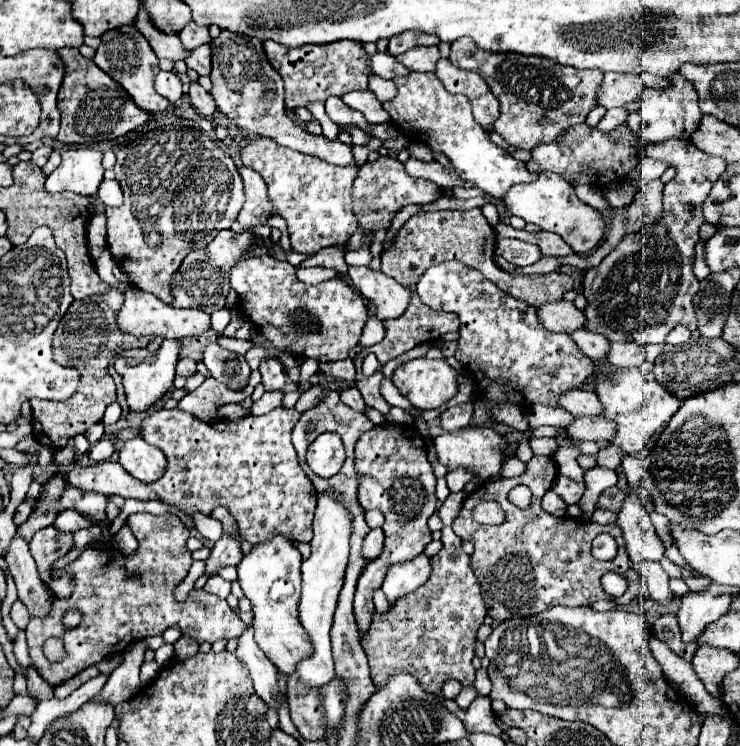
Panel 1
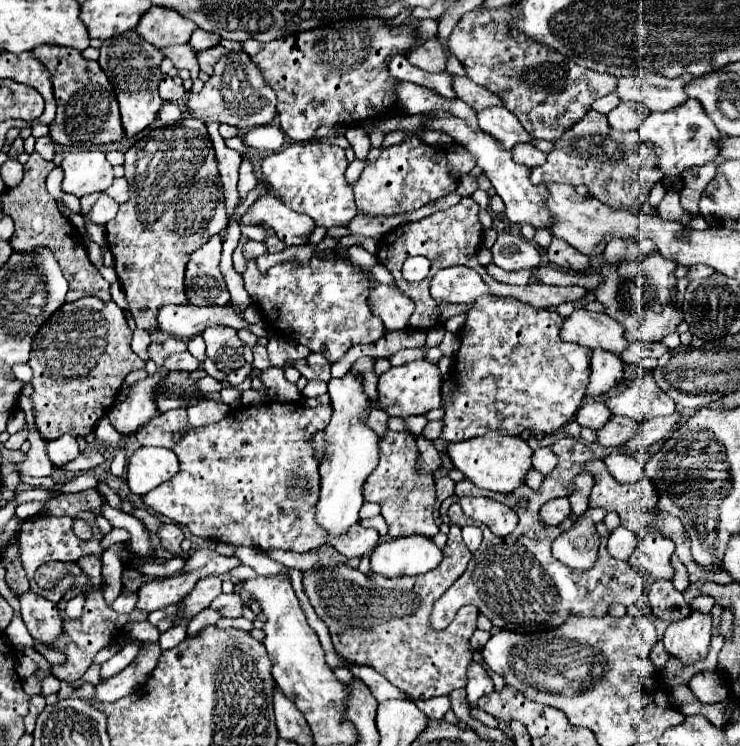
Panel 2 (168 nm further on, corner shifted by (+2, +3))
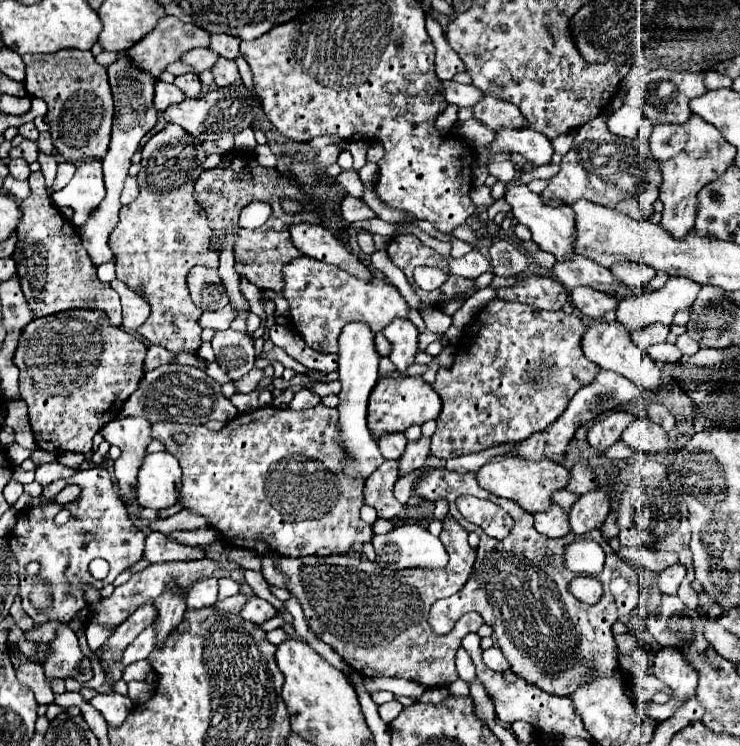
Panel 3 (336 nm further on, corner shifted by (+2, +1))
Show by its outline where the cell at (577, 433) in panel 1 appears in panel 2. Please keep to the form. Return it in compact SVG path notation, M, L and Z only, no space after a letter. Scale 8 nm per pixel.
M611 416L611 420L603 428L595 430L595 436L597 436L597 442L601 446L607 446L607 448L609 446L621 446L623 442L627 442L635 436L637 428L639 428L639 424L631 418Z

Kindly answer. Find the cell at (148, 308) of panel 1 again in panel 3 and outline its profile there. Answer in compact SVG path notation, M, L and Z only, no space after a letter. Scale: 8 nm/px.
M227 304L223 310L217 312L205 312L201 316L201 326L203 328L213 328L213 330L225 330L231 326L231 322L237 318L239 310L231 304Z

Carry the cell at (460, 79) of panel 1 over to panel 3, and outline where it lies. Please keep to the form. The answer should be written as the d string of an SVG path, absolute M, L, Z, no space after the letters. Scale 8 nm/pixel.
M485 96L473 110L475 110L475 118L485 122L485 126L489 126L491 130L501 130L501 126L509 126L513 130L527 128L527 122L519 114L519 108L505 100Z

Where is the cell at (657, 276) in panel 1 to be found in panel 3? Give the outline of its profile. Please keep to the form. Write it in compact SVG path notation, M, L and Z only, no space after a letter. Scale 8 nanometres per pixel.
M655 326L655 328L645 328L645 330L639 330L639 332L633 332L633 342L641 348L641 350L647 350L649 346L657 344L657 342L665 342L669 334L669 328L665 326Z

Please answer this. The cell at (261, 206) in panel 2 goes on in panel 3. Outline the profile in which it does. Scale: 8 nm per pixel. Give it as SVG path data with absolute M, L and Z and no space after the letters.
M295 224L291 226L291 238L293 244L311 258L317 258L321 262L329 262L333 266L341 266L345 272L369 280L373 274L363 266L363 262L353 254L341 240L323 226L311 226L311 224Z

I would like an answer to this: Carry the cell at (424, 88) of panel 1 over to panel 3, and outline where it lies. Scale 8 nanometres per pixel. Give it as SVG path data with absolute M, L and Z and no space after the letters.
M517 180L507 182L507 192L505 192L507 202L511 204L511 212L513 216L519 220L519 224L527 226L533 232L533 242L543 250L553 254L557 260L567 260L571 258L573 250L573 226L575 226L575 218L573 218L573 208L571 206L557 206L551 208L547 206L539 194L533 194L525 184L517 184Z

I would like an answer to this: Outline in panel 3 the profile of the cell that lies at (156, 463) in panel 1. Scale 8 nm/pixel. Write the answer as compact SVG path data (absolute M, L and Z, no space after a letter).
M169 452L147 454L139 470L139 506L163 510L177 502L177 486L181 486L181 466Z

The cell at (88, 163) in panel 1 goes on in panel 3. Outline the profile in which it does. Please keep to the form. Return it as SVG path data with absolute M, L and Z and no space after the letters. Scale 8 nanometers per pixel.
M99 160L81 162L71 182L63 190L51 196L51 200L57 206L73 208L71 222L77 228L85 224L89 214L99 206L103 198L105 198L105 186L103 186L103 172Z

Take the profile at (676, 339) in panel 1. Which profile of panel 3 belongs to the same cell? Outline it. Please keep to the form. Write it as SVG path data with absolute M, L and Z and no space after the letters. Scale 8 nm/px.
M687 333L678 336L675 345L683 355L693 355L699 349L697 341L691 338Z

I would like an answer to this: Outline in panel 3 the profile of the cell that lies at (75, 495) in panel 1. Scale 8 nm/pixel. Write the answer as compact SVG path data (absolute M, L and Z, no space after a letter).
M151 532L145 540L143 558L149 560L151 564L163 560L201 560L203 556L205 552L199 546L179 544L161 532Z

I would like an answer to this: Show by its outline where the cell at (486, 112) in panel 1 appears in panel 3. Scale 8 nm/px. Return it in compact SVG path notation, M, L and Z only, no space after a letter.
M503 128L497 132L497 140L493 142L493 146L477 150L479 162L485 164L489 156L493 156L495 152L519 152L535 166L545 166L551 162L553 146L549 138L545 138L541 132L535 132L531 128L523 128L523 130Z

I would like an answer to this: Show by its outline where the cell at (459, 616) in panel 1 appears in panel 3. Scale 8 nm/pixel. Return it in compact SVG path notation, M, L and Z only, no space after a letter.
M447 516L443 522L443 532L439 536L443 542L449 562L445 568L437 570L421 570L421 568L405 568L405 570L387 570L381 568L377 562L367 558L353 558L343 554L331 556L307 556L307 558L285 558L277 556L277 568L285 574L287 586L303 608L305 620L313 634L329 644L355 672L365 678L379 678L379 676L399 676L419 682L425 688L449 686L459 678L455 668L455 652L461 646L461 640L469 632L477 632L483 626L483 618L477 612L469 612L461 616L461 620L453 626L451 632L437 636L429 626L429 608L445 596L453 596L461 586L465 586L473 564L475 564L475 550L467 544L467 530L463 530L453 516Z

